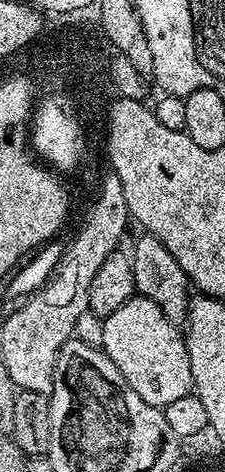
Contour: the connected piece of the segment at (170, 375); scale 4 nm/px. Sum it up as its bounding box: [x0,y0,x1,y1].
[102,296,193,408]

